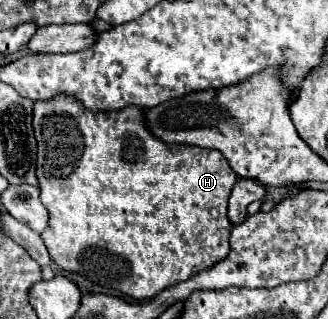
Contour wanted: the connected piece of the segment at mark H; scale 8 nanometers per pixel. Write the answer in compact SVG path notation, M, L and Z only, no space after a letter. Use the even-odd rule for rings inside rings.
M58 96L50 102L33 103L32 126L36 142L38 142L38 162L36 162L36 176L40 182L40 200L46 206L50 220L46 230L40 234L42 242L48 248L50 258L56 262L66 272L76 272L84 278L88 278L94 284L118 290L138 302L150 300L162 290L176 286L194 274L208 270L222 258L226 258L230 246L228 246L228 236L232 230L232 224L226 218L226 208L228 208L228 198L232 192L232 186L236 182L234 170L226 164L226 158L218 150L208 150L208 148L198 148L198 146L180 146L180 144L166 144L158 138L154 138L142 120L142 108L138 106L126 106L124 110L118 112L90 112L86 106L82 106L78 100L70 96Z

